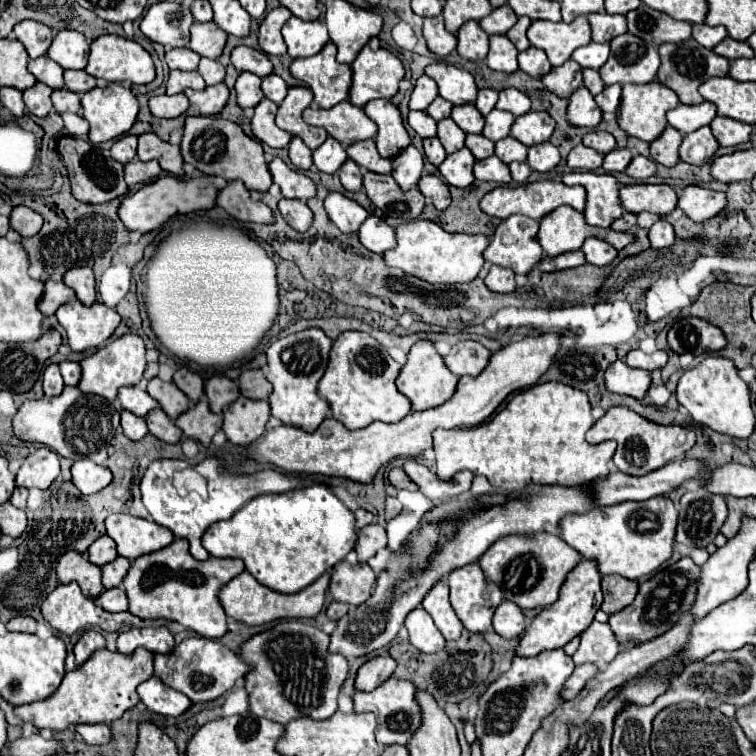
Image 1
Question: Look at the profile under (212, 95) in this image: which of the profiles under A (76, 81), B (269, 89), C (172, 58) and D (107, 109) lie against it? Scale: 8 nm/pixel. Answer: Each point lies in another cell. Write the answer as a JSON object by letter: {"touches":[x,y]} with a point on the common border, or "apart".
{"A":"apart","B":"apart","C":"apart","D":"apart"}

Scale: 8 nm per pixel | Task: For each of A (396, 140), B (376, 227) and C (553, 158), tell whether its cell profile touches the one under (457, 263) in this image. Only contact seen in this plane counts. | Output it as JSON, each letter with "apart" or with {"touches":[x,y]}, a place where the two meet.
{"A":"apart","B":{"touches":[395,242]},"C":"apart"}

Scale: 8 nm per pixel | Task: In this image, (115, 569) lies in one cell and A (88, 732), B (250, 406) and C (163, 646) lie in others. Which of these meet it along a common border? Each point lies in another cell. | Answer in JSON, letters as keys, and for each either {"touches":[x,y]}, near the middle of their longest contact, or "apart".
{"A":"apart","B":"apart","C":"apart"}

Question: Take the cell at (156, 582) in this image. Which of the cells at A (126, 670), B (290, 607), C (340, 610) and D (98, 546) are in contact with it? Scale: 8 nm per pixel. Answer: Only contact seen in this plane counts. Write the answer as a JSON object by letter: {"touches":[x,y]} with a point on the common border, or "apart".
{"A":"apart","B":{"touches":[221,589]},"C":"apart","D":"apart"}

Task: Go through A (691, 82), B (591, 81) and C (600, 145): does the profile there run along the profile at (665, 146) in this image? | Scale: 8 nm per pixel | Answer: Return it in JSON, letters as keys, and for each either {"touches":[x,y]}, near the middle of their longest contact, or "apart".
{"A":"apart","B":"apart","C":"apart"}

